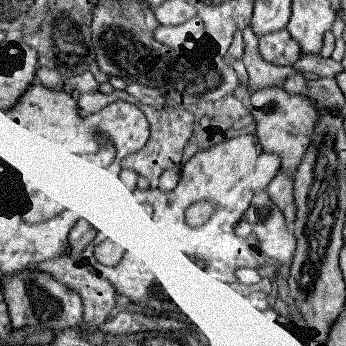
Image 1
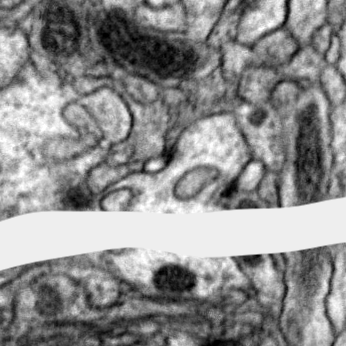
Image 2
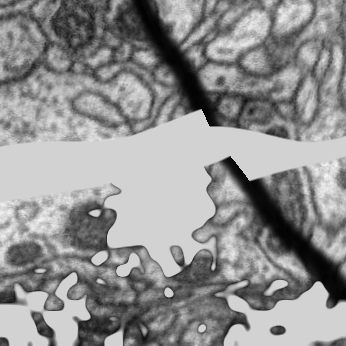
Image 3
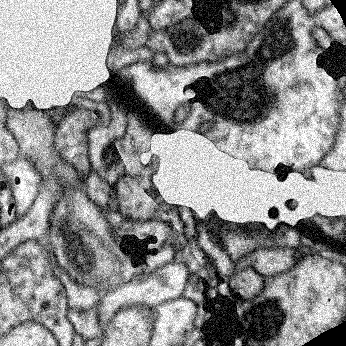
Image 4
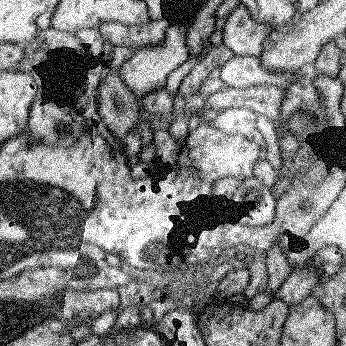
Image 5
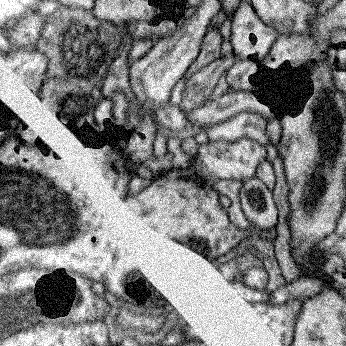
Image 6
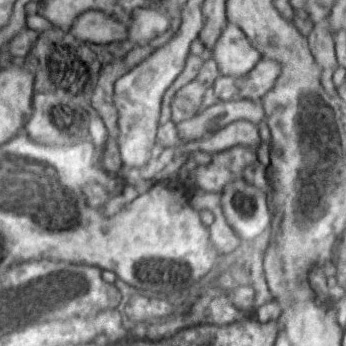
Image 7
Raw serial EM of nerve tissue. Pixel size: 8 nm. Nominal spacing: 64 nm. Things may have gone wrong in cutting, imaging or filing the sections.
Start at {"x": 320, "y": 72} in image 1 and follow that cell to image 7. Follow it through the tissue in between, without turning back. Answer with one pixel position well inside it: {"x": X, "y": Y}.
{"x": 226, "y": 88}

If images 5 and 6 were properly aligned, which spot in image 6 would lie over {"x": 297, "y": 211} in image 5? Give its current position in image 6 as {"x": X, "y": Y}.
{"x": 298, "y": 223}

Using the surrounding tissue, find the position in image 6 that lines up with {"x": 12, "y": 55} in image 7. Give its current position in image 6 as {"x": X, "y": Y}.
{"x": 24, "y": 43}

